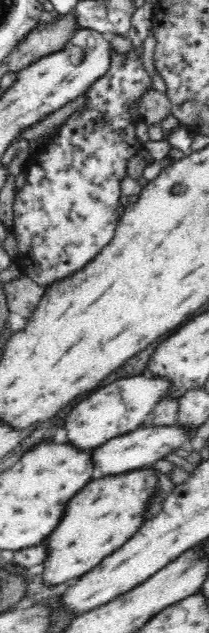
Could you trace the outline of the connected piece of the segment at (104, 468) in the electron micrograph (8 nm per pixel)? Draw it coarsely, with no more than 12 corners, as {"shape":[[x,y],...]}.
{"shape":[[138,427],[91,450],[94,477],[151,467],[191,435]]}

